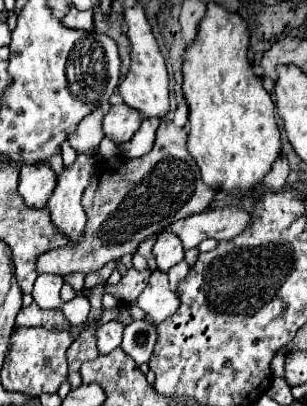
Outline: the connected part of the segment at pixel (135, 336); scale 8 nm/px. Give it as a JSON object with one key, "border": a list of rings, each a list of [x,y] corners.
{"border":[[[133,321],[131,325],[125,327],[121,349],[129,357],[133,357],[133,361],[137,365],[143,365],[143,363],[149,361],[149,357],[153,353],[155,339],[157,339],[155,325],[147,323],[147,321]]]}

